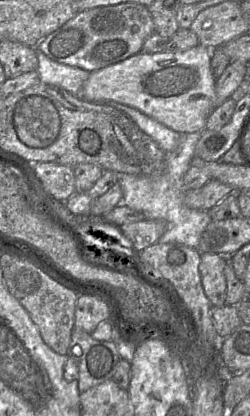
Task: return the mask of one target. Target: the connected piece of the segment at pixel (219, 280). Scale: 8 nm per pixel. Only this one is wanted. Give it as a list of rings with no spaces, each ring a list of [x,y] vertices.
[[[216,253],[201,254],[199,272],[204,293],[212,306],[224,306],[226,297],[226,279],[224,268],[226,257]]]

